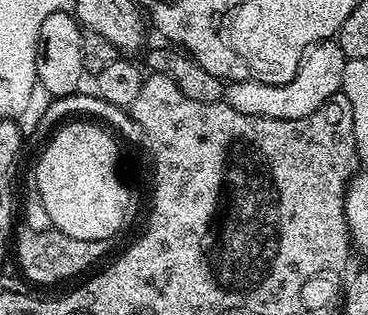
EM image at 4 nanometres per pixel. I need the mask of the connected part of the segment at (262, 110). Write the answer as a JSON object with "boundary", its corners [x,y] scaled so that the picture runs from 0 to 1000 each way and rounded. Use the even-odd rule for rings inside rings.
{"boundary":[[[908,124],[880,127],[848,149],[813,200],[807,235],[772,267],[720,267],[712,254],[668,248],[614,283],[611,317],[633,349],[679,368],[717,368],[755,381],[804,381],[851,362],[875,330],[924,302],[946,187]]]}

